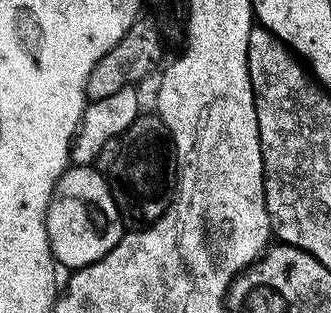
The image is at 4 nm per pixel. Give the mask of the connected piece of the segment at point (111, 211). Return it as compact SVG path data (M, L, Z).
M70 166L56 182L50 205L46 207L46 233L50 243L50 255L61 267L77 270L104 258L117 246L124 235L124 221L118 214L118 207L110 193L110 182L94 166Z

